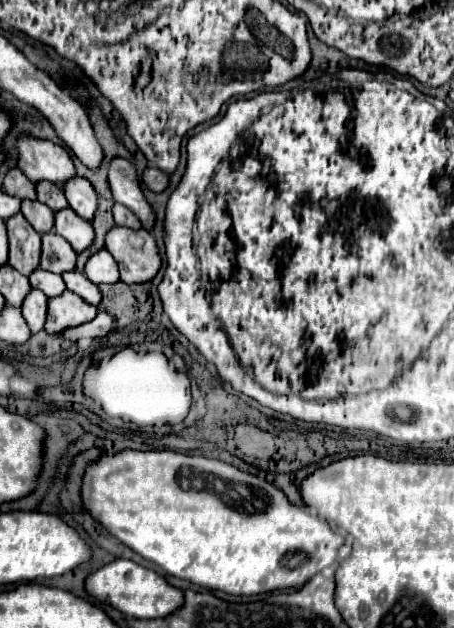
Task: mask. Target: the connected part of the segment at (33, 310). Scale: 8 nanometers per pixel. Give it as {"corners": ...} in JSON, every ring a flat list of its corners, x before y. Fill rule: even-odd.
{"corners":[[30,289,22,303,22,315,30,327,32,333,38,333,44,327,46,321,46,295,38,289]]}

